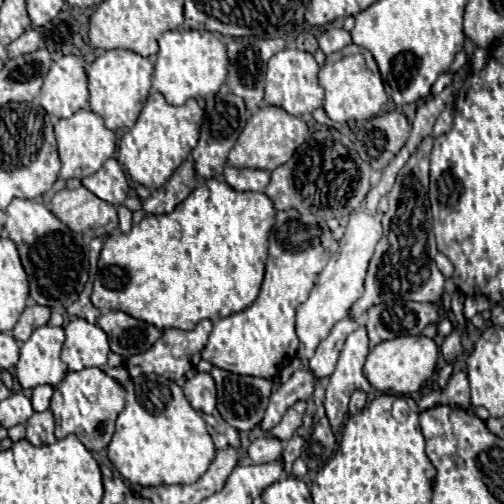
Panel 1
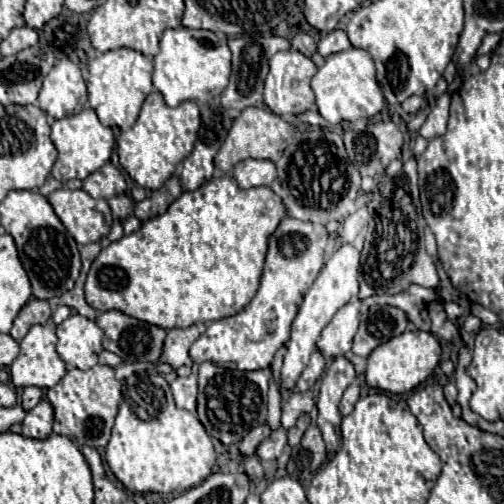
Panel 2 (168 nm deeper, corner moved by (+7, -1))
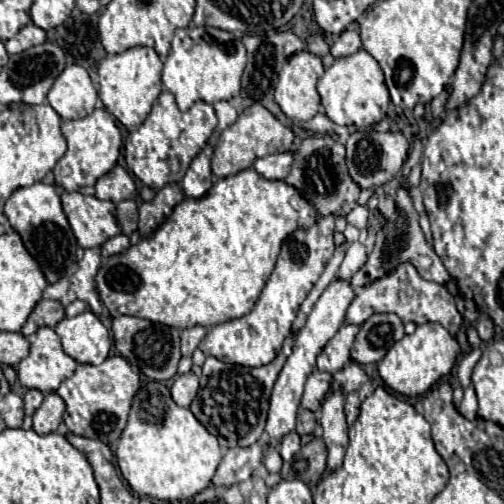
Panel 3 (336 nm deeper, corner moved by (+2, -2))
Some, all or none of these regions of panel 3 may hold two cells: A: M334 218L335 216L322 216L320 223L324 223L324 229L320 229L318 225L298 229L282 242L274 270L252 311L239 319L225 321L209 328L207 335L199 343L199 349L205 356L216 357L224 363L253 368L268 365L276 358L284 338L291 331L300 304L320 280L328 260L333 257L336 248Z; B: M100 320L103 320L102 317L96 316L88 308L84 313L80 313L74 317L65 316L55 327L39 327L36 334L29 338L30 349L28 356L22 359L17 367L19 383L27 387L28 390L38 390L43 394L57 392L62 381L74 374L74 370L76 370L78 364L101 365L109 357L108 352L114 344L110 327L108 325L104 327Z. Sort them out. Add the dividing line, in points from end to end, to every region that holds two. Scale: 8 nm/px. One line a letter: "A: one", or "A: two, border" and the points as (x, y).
A: one
B: two, border (53, 327), (62, 348), (78, 363)

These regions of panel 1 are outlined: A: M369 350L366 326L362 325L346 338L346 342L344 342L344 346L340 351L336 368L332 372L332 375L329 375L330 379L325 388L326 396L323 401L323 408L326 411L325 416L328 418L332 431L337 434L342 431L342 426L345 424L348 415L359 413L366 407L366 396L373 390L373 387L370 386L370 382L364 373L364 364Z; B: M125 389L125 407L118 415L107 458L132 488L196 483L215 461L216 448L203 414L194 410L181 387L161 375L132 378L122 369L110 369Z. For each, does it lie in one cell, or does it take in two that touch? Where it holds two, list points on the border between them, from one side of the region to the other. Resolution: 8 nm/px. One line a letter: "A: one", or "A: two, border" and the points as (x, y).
A: two, border (366, 394), (362, 390), (357, 389), (349, 396), (349, 414)
B: one

